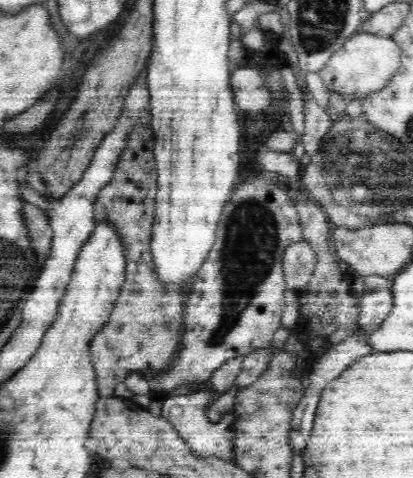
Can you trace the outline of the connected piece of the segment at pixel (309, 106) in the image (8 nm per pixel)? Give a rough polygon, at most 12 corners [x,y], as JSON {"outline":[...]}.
{"outline":[[306,89],[305,130],[298,137],[308,155],[314,155],[333,119]]}

